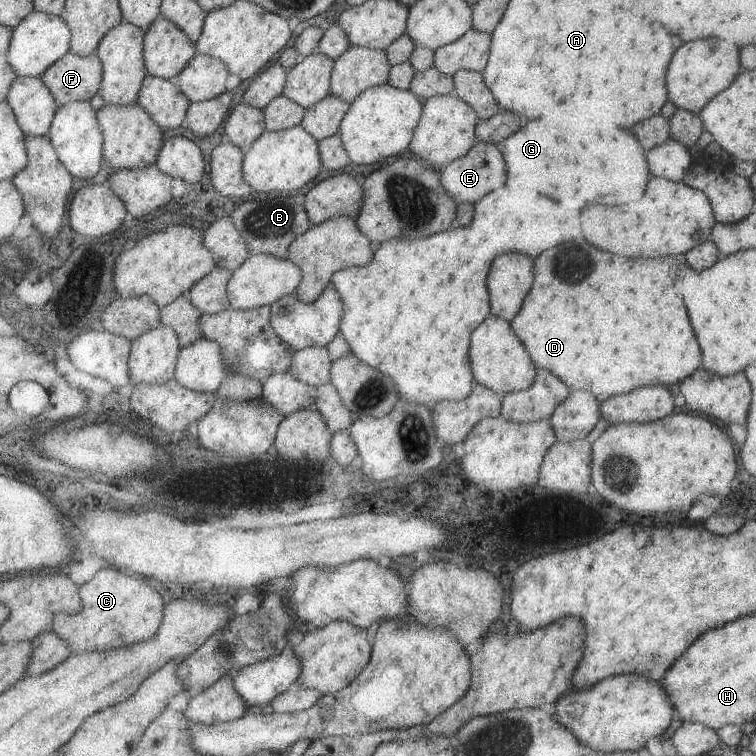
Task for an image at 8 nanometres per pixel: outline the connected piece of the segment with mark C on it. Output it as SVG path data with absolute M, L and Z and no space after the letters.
M115 568L101 570L89 584L80 588L84 608L78 614L57 612L53 631L72 646L72 652L105 651L151 641L164 623L163 596L145 582L127 576Z

